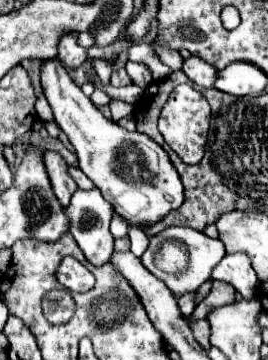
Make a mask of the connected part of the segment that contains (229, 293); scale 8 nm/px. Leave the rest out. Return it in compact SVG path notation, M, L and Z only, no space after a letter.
M214 280L214 282L212 282L212 290L210 290L210 294L200 302L200 306L192 312L190 318L194 318L194 320L202 320L212 304L230 304L232 300L234 300L234 288L232 288L230 284L226 284L226 282L218 282L218 280Z

